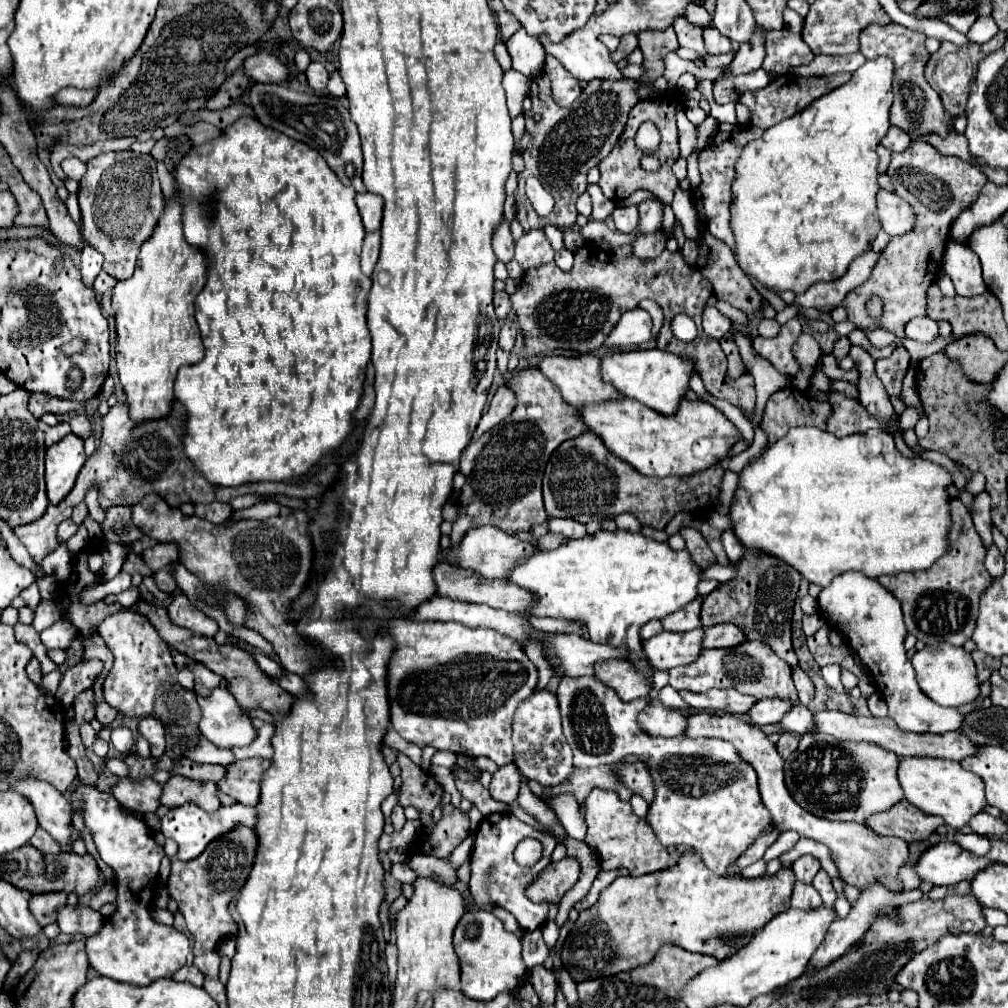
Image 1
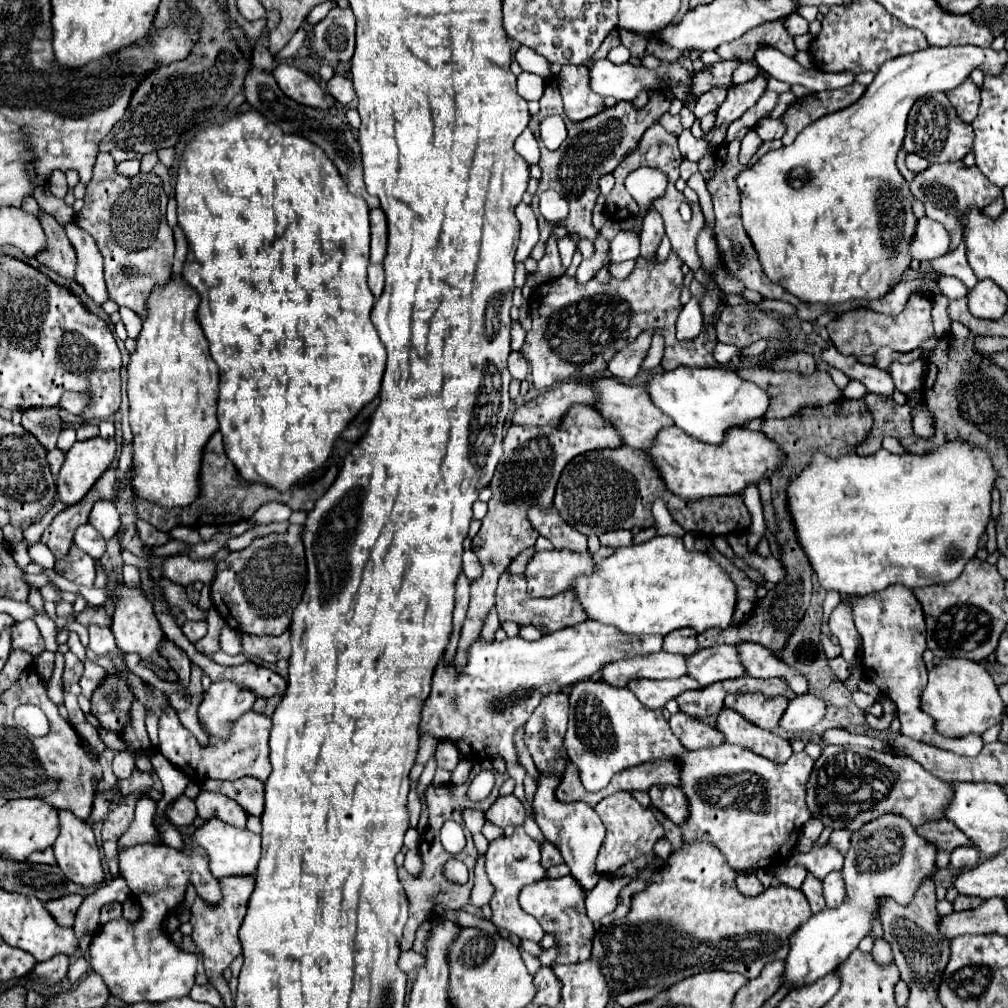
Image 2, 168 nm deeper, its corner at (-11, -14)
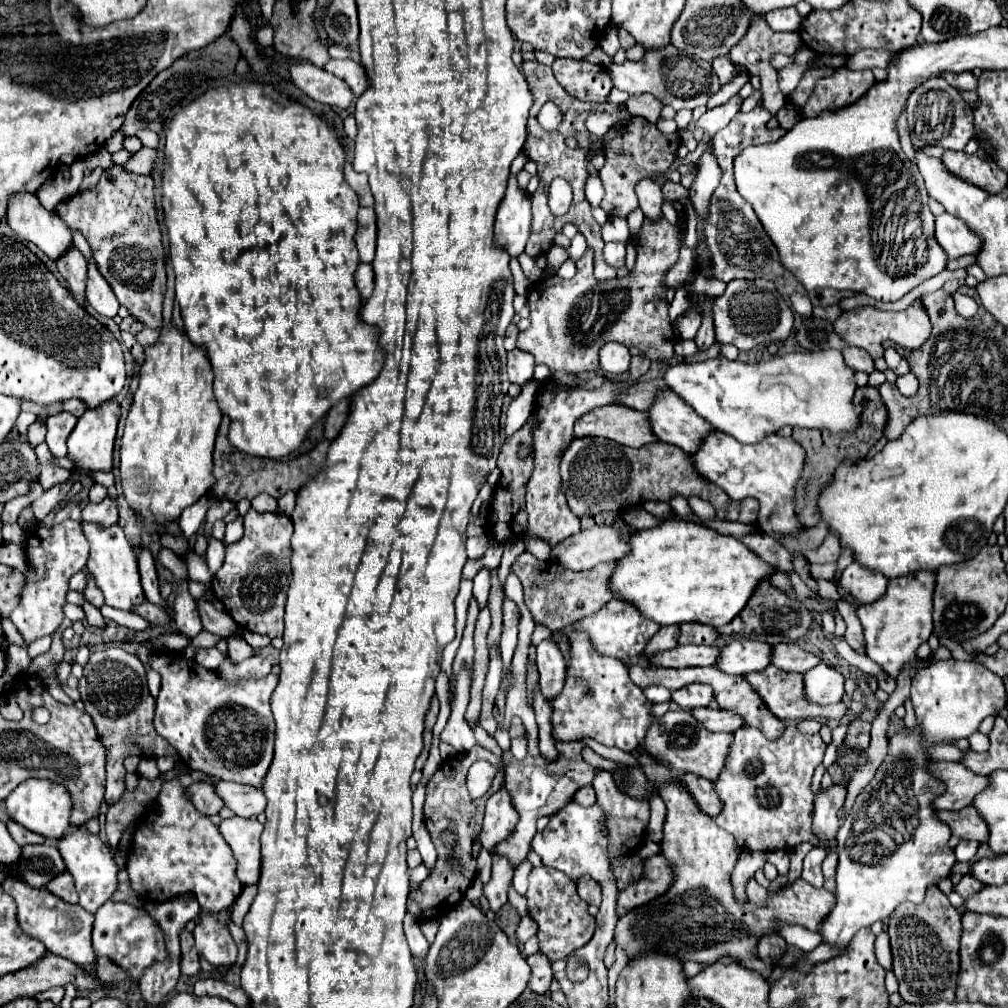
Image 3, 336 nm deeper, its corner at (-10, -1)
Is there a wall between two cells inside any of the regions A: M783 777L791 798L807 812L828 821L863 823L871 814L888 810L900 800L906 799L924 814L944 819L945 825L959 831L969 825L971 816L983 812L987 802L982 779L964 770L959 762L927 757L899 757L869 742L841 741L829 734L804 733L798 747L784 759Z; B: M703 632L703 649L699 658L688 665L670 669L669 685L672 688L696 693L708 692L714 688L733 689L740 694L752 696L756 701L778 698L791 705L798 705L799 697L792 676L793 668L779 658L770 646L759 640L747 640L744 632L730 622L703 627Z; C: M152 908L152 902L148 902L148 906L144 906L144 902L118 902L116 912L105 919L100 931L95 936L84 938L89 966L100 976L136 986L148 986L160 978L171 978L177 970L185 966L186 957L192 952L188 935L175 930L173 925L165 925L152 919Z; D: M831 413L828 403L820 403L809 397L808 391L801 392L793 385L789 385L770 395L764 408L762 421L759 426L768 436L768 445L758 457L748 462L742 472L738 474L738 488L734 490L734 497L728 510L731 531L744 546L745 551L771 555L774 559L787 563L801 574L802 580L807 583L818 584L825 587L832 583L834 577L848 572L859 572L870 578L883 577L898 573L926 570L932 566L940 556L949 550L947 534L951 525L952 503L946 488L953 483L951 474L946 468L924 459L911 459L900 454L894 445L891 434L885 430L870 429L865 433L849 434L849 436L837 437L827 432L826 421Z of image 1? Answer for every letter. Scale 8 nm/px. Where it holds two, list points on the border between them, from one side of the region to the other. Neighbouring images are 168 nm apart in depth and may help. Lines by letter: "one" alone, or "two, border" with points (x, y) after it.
A: two, border (899, 757), (896, 767), (896, 779), (904, 798)
B: two, border (747, 640), (731, 648), (703, 649)
C: one
D: two, border (824, 430), (814, 426), (796, 425), (782, 437), (768, 445)

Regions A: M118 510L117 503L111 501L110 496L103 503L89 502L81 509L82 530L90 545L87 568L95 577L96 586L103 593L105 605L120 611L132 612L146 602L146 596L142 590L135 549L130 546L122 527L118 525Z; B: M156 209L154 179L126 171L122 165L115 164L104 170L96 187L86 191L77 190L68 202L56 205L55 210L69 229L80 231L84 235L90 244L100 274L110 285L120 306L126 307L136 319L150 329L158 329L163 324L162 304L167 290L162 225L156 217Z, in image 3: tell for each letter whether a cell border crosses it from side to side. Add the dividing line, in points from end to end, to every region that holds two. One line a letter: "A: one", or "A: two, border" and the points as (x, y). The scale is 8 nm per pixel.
A: two, border (81, 522), (94, 522), (104, 527), (117, 524)
B: one

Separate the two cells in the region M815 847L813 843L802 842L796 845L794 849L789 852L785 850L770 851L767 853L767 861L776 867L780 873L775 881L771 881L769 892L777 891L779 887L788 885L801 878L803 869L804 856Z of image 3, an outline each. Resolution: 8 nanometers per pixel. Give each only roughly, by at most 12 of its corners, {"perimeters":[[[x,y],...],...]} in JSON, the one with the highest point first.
{"perimeters":[[[802,842],[789,851],[789,873],[771,881],[769,892],[801,878],[804,856],[815,847]],[[770,851],[767,861],[776,867],[780,876],[789,873],[789,852]]]}

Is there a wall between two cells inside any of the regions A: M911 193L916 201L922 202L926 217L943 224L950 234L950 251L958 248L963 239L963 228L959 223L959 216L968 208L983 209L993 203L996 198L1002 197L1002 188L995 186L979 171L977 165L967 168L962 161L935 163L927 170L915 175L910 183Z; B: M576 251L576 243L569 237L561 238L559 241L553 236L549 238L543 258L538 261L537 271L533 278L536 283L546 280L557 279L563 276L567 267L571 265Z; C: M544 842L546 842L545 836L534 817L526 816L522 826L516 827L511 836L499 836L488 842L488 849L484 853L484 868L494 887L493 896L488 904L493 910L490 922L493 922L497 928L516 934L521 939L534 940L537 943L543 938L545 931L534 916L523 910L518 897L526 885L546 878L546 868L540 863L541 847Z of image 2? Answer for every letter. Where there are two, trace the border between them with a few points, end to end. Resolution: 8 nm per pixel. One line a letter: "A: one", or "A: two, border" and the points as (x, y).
A: one
B: two, border (558, 241), (557, 249), (560, 262), (565, 268)
C: two, border (522, 826), (522, 829), (540, 847)

